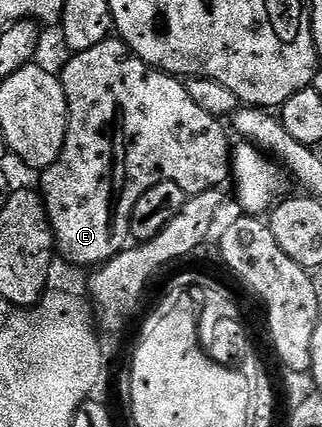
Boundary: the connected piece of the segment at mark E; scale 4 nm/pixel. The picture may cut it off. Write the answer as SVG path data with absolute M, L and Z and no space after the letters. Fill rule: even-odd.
M112 35L97 43L97 47L68 58L61 72L68 112L65 147L57 163L42 170L41 196L47 205L58 256L75 265L98 267L128 248L132 240L131 212L149 187L168 181L194 195L219 189L226 181L228 184L233 145L227 142L224 122L201 111L189 99L189 91L180 78L146 65L118 36Z

